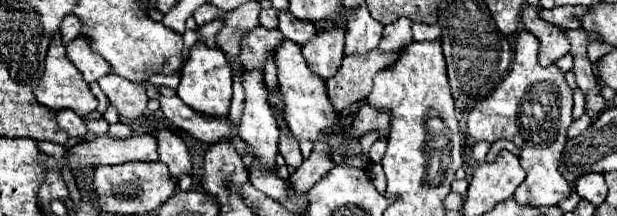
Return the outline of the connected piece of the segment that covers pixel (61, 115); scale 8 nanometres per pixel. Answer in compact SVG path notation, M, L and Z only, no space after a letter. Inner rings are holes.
M61 110L57 112L57 124L69 134L69 136L85 136L87 126L83 118L79 118L73 110Z

